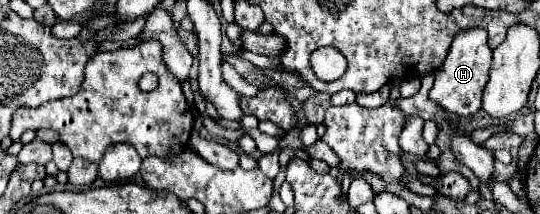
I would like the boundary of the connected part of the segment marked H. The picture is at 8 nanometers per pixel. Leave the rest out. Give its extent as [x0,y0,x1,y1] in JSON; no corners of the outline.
[430,29,492,115]

